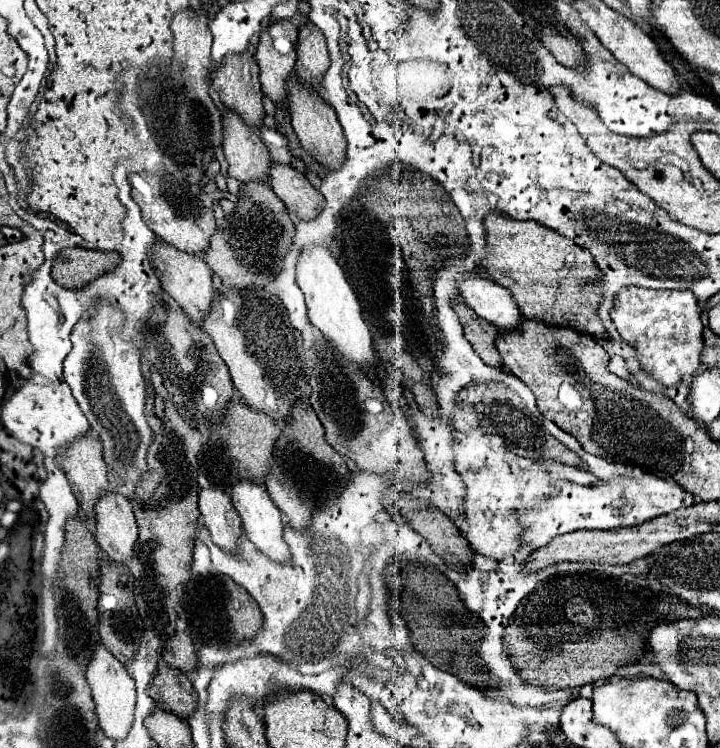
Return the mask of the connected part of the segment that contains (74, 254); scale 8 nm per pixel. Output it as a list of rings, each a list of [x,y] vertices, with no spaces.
[[[67,247],[53,259],[51,277],[67,289],[83,287],[85,283],[97,279],[99,275],[111,271],[119,263],[115,251],[95,251],[85,247]]]

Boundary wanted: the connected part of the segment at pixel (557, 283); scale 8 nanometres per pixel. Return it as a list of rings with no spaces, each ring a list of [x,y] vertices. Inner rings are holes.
[[[493,211],[483,219],[485,225],[485,239],[487,239],[487,253],[489,257],[483,259],[483,269],[491,279],[503,287],[507,287],[513,293],[513,299],[519,305],[519,311],[527,319],[541,319],[547,325],[557,327],[573,327],[585,335],[591,337],[605,337],[607,331],[597,317],[597,307],[601,301],[601,291],[597,285],[591,285],[589,281],[593,275],[599,273],[593,257],[589,251],[575,245],[571,239],[565,239],[563,235],[555,233],[553,229],[537,223],[537,221],[519,221],[509,219],[509,215],[501,211]]]

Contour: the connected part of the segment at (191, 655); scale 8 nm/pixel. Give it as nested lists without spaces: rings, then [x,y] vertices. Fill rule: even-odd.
[[[179,631],[165,643],[161,657],[163,661],[167,661],[167,665],[181,669],[183,673],[195,669],[195,663],[197,663],[197,653],[191,637]]]

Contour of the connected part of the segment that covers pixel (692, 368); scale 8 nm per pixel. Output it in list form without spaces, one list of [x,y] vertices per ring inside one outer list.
[[[623,287],[615,295],[611,321],[619,335],[635,349],[641,369],[659,383],[679,383],[685,375],[693,375],[701,367],[703,323],[697,297],[687,291]]]

